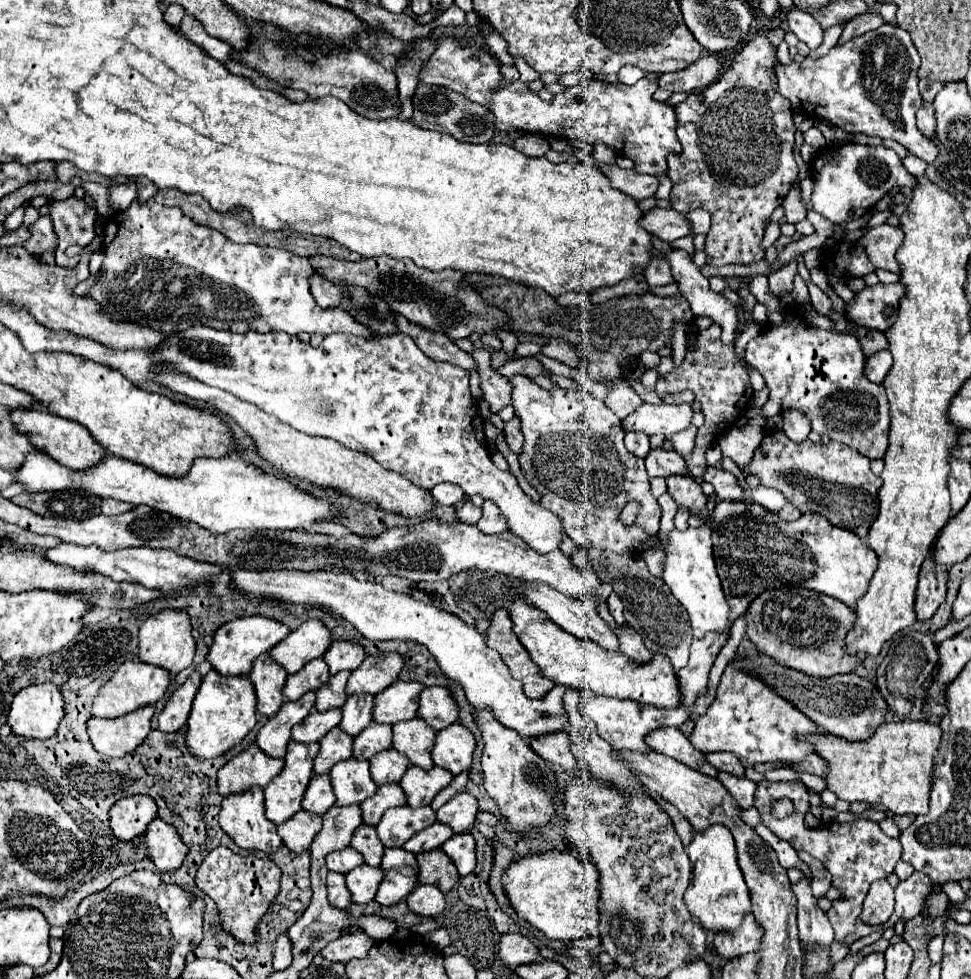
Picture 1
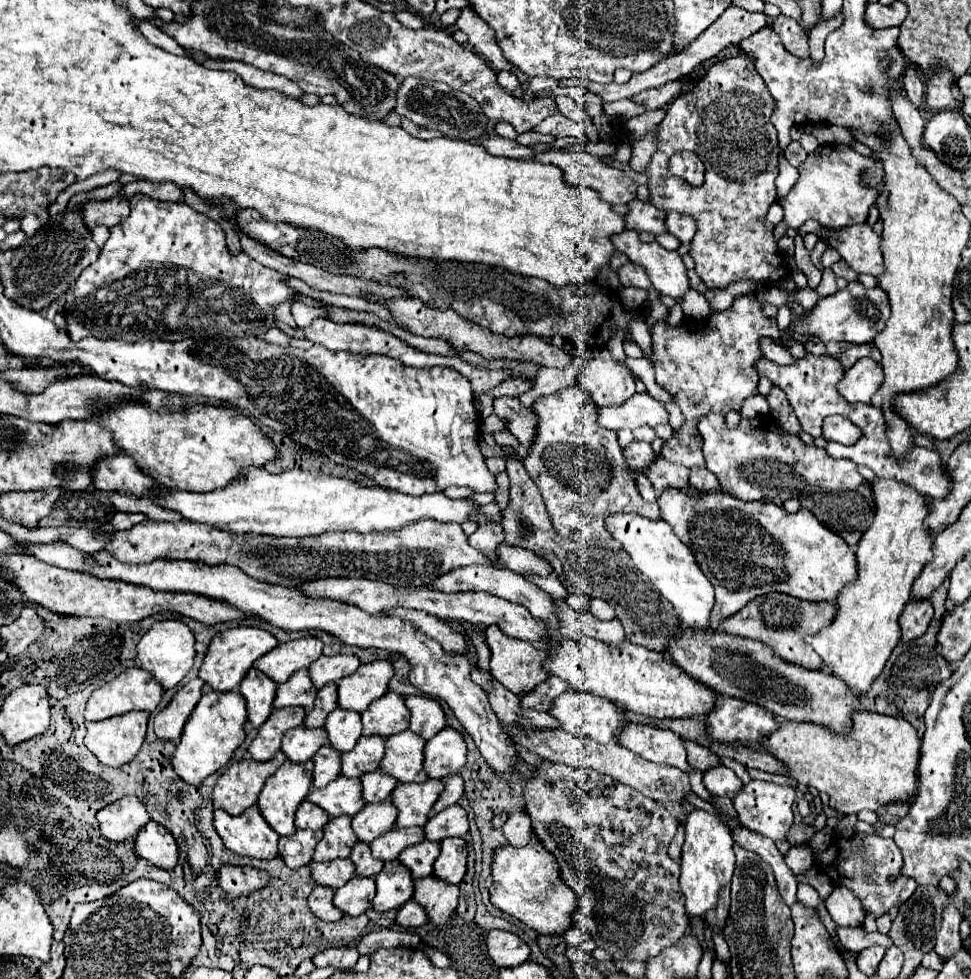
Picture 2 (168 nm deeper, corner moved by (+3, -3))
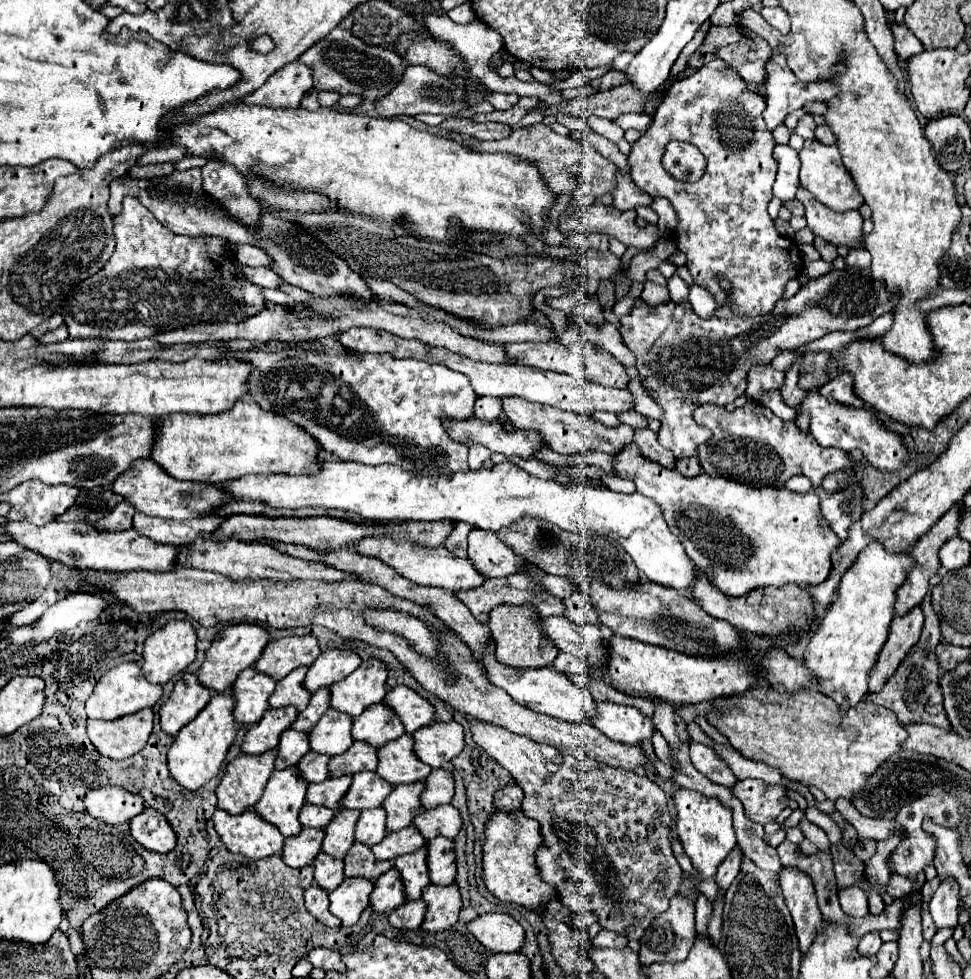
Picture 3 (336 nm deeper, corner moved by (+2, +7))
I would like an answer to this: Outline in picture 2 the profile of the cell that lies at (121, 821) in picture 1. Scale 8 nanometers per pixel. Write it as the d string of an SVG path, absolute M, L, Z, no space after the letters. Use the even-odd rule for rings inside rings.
M125 796L97 812L99 830L107 840L123 842L135 838L137 832L149 822L149 814L143 802L135 796Z

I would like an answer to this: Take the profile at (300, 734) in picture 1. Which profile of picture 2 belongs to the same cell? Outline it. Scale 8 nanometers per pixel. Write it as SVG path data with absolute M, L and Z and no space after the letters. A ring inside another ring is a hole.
M293 728L283 736L283 746L281 750L285 756L295 762L303 764L315 756L315 752L327 744L325 730L323 728Z

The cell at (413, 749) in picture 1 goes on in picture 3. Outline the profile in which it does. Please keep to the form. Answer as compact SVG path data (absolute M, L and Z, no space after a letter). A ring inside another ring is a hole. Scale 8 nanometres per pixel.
M402 734L398 740L392 740L384 744L384 748L378 748L376 772L392 786L426 780L430 770L432 768L416 756L414 738L410 734Z

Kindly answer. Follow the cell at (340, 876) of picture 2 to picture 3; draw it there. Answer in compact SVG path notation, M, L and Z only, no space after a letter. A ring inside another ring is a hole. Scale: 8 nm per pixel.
M320 852L314 860L314 882L324 890L334 890L344 880L344 862Z

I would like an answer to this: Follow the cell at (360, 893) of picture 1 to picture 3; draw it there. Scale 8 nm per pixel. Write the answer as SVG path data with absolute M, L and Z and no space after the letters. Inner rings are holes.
M344 878L342 884L330 892L330 912L342 920L344 926L354 926L362 910L370 904L372 880Z

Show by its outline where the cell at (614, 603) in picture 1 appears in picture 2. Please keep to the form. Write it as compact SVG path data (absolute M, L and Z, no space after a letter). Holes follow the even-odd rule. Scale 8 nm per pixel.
M591 598L589 600L589 614L593 614L599 620L613 620L615 618L613 608L601 598Z

